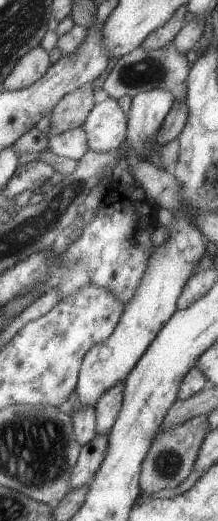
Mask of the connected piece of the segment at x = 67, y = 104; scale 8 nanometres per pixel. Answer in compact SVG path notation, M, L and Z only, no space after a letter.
M87 83L62 97L57 105L54 105L50 118L50 129L46 133L48 137L62 134L82 126L93 109L94 89Z

